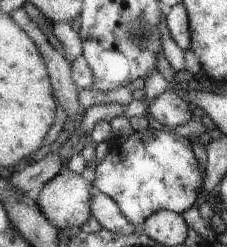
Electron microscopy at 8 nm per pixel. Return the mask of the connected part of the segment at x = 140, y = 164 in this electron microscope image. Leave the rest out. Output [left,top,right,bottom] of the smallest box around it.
[93,123,201,228]

